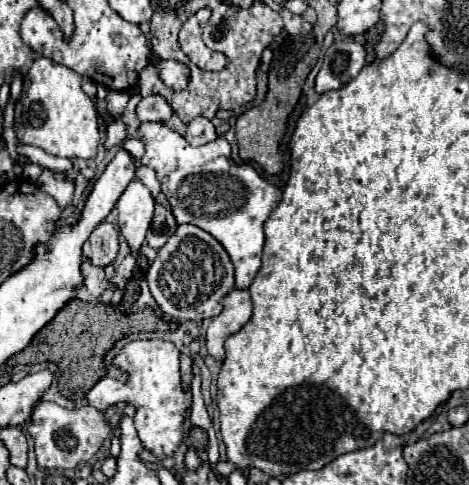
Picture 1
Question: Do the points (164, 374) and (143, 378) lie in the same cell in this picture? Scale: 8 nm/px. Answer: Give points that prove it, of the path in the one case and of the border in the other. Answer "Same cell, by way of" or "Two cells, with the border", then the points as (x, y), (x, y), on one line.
Same cell, by way of (154, 376)

